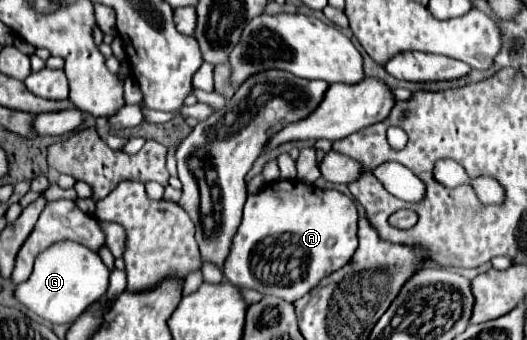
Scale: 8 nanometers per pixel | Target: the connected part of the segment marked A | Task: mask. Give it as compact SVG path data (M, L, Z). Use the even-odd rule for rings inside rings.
M272 181L260 193L248 195L242 223L224 263L224 277L262 295L296 301L318 281L344 267L356 247L358 213L350 197L336 189L312 187L304 181Z

